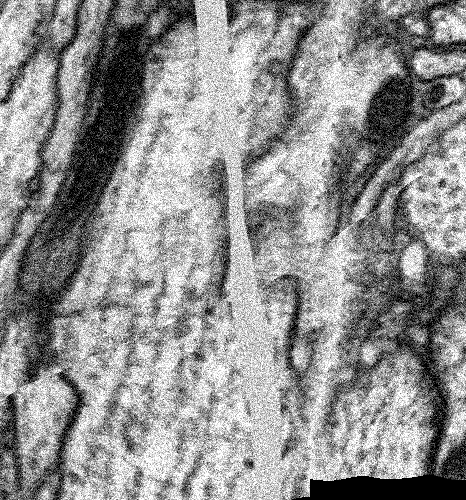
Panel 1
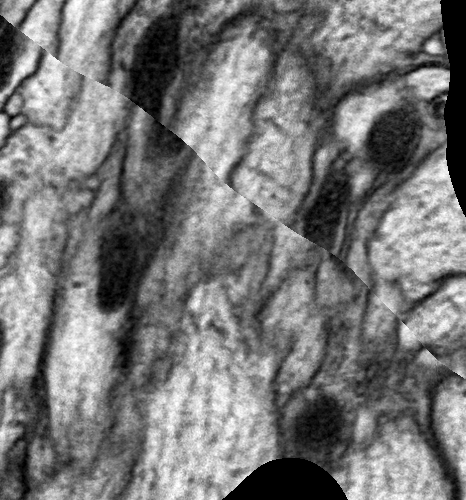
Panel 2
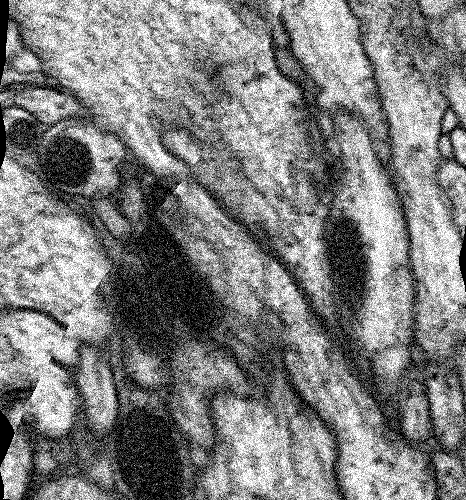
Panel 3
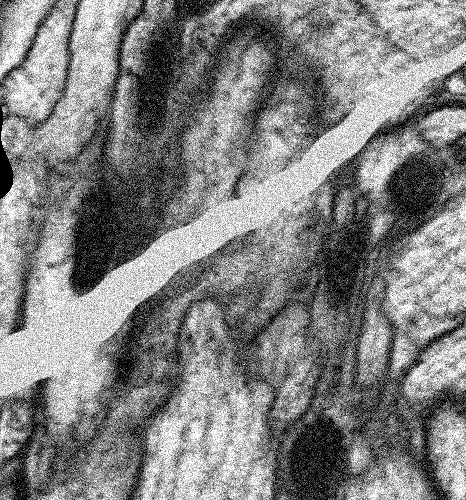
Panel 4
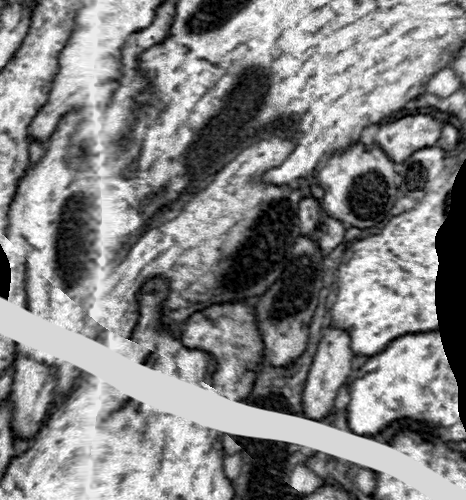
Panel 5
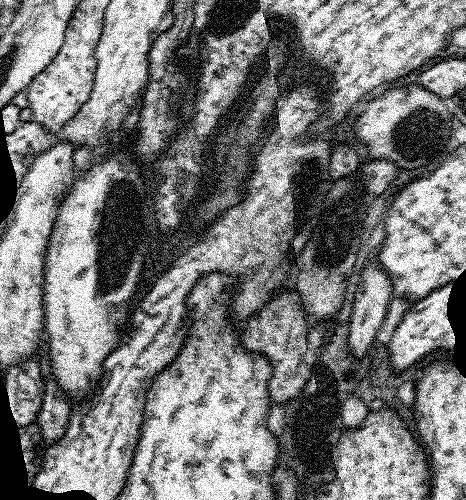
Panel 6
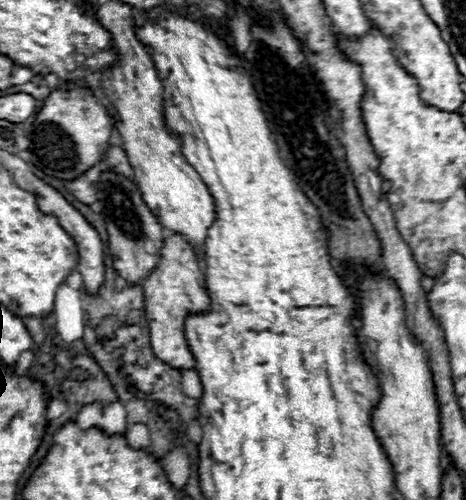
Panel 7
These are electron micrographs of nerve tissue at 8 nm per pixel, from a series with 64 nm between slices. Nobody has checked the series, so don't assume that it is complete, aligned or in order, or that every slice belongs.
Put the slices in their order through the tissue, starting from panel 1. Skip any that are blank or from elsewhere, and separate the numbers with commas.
1, 7, 2, 4, 6, 5, 3

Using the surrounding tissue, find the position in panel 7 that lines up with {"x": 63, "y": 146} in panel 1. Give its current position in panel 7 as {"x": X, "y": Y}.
{"x": 358, "y": 159}

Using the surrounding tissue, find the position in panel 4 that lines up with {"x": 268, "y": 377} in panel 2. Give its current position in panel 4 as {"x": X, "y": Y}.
{"x": 267, "y": 404}

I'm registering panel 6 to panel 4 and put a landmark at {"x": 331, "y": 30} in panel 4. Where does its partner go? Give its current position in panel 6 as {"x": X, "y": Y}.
{"x": 351, "y": 10}

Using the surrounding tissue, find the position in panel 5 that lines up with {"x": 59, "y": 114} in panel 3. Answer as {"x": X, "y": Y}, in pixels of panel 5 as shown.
{"x": 388, "y": 148}

